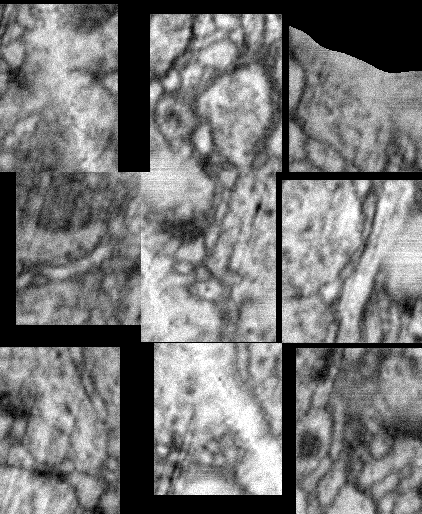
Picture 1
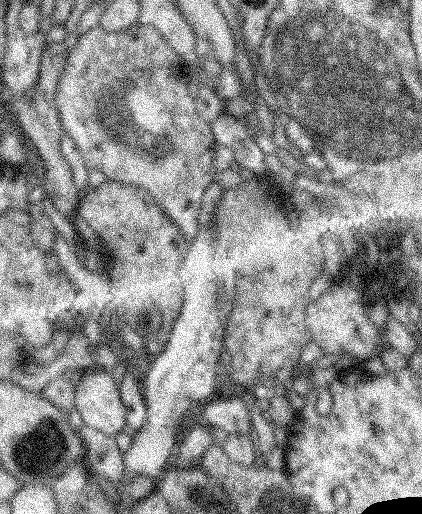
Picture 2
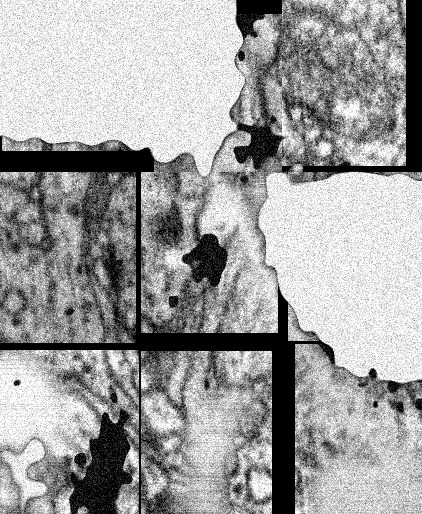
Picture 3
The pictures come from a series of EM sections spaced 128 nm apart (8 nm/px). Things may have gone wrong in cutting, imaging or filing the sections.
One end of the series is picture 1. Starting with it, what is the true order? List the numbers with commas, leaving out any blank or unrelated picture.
1, 2, 3

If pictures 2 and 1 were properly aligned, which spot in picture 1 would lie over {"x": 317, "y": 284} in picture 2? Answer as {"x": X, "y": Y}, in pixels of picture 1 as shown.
{"x": 94, "y": 382}

